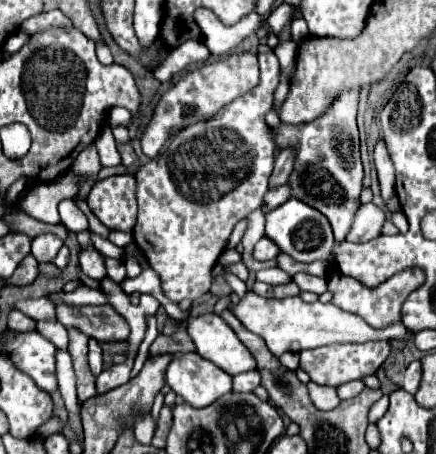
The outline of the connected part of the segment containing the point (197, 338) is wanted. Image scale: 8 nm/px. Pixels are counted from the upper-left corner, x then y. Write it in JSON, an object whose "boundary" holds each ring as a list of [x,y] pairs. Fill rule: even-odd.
{"boundary":[[[206,313],[190,319],[188,333],[196,345],[196,351],[232,377],[256,369],[254,355],[244,347],[220,315]]]}

